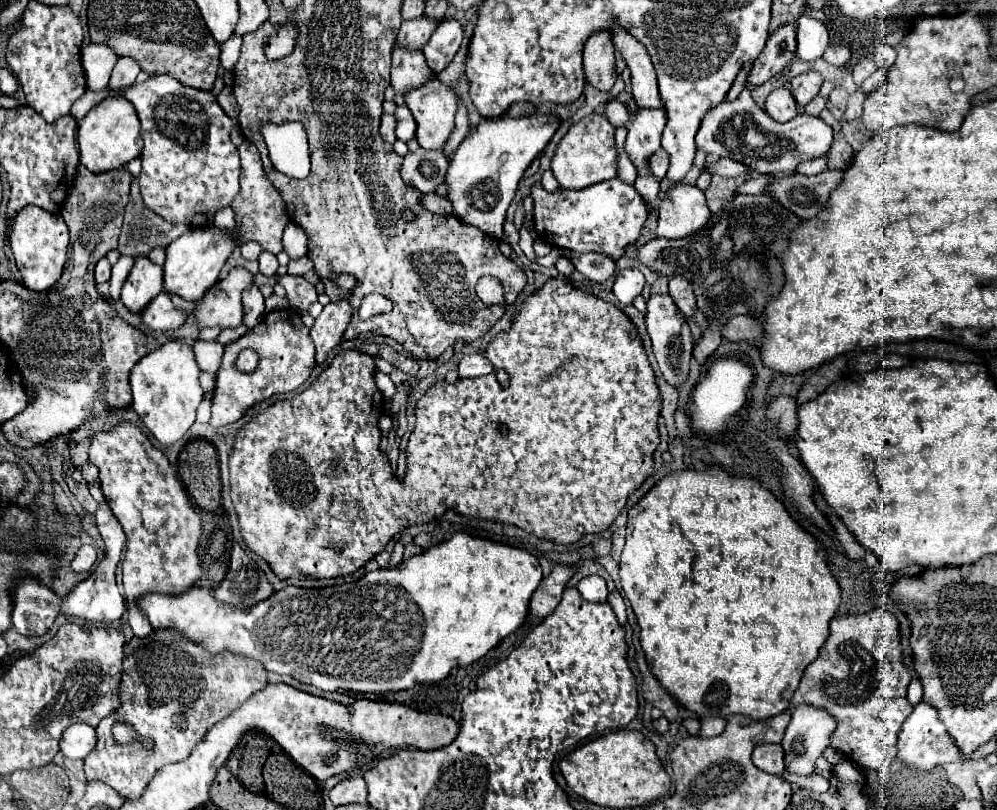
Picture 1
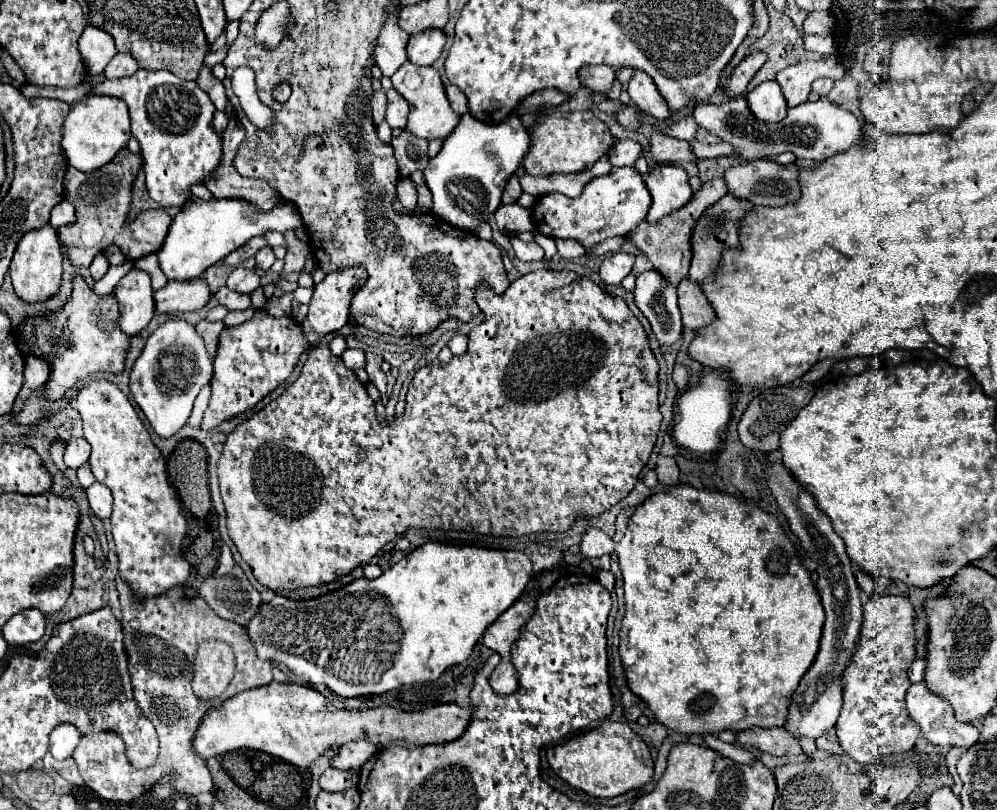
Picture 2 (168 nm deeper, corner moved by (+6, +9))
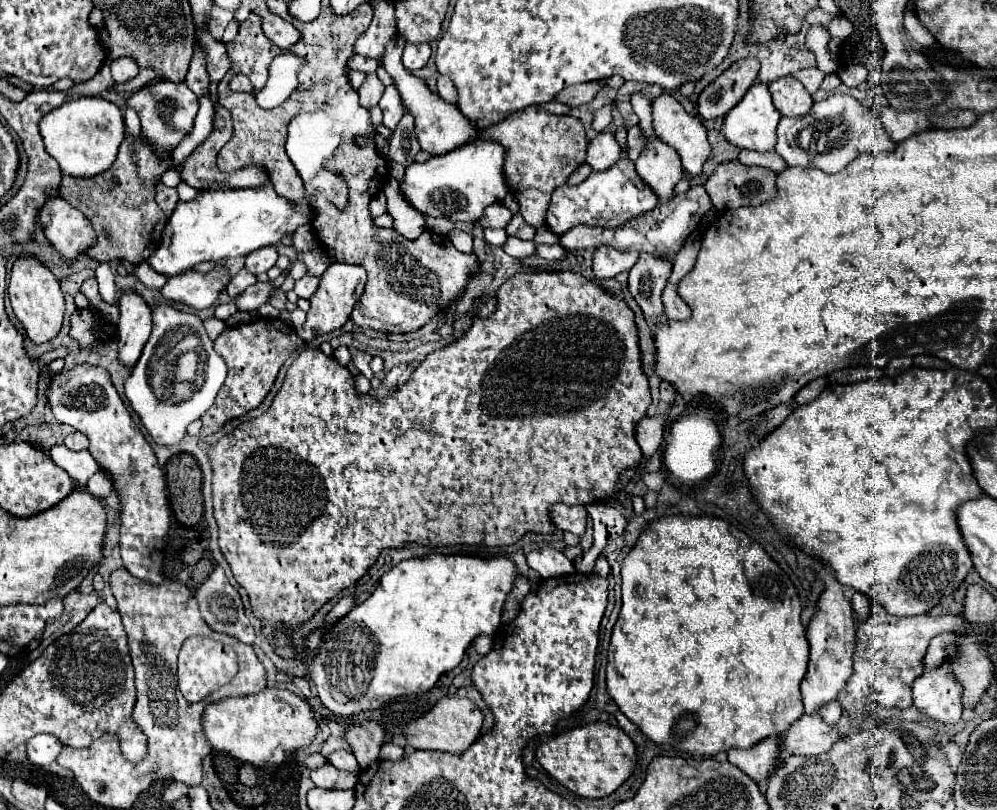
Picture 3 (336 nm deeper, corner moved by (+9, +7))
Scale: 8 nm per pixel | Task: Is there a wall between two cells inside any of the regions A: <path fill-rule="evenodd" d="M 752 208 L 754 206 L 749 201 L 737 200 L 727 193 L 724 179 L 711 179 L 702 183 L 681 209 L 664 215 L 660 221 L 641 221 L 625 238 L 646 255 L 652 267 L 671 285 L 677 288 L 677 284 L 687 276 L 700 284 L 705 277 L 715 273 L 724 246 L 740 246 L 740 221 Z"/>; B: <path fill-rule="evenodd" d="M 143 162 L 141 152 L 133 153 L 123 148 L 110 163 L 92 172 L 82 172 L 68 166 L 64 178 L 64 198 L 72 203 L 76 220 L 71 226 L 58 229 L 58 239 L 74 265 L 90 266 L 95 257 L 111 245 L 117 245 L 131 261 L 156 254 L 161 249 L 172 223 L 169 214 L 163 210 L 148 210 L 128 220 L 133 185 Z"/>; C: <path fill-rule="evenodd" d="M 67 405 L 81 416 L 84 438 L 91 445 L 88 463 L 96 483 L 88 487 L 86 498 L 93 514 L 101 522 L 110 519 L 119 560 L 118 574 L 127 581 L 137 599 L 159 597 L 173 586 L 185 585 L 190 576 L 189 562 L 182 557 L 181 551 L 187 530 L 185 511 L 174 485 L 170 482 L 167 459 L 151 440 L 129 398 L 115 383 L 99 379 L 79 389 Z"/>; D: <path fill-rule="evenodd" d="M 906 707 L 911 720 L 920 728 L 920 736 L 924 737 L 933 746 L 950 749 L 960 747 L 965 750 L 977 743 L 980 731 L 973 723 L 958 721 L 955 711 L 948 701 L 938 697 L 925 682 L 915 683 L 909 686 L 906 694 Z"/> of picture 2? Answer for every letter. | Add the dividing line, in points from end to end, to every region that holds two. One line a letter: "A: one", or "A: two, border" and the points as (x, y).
A: two, border (726, 192), (694, 224), (690, 237), (692, 254), (690, 268), (687, 271), (688, 275)
B: one
C: two, border (96, 482), (102, 482), (111, 493), (113, 499), (110, 518)
D: one

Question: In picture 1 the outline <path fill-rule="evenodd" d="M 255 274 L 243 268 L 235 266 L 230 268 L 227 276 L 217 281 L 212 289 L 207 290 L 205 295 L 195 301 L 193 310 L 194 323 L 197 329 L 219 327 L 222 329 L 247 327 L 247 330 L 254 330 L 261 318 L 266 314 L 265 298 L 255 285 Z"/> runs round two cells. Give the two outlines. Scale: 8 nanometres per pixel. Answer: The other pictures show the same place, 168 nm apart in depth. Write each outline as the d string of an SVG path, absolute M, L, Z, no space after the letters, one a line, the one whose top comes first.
M243 266L230 268L225 278L217 281L212 289L194 302L196 328L232 329L241 326L244 316L243 291L255 285L255 278L255 274Z
M256 285L250 286L243 291L242 306L244 316L242 326L247 327L247 330L254 330L257 327L261 318L266 314L265 298Z

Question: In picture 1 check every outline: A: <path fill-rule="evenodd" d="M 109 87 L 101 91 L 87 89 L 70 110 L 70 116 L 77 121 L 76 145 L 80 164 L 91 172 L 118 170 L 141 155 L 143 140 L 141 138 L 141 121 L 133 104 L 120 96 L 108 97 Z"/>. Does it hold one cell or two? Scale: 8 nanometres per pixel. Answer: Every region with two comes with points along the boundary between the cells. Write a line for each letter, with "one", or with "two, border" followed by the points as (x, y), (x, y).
A: two, border (108, 97), (95, 104), (77, 121)

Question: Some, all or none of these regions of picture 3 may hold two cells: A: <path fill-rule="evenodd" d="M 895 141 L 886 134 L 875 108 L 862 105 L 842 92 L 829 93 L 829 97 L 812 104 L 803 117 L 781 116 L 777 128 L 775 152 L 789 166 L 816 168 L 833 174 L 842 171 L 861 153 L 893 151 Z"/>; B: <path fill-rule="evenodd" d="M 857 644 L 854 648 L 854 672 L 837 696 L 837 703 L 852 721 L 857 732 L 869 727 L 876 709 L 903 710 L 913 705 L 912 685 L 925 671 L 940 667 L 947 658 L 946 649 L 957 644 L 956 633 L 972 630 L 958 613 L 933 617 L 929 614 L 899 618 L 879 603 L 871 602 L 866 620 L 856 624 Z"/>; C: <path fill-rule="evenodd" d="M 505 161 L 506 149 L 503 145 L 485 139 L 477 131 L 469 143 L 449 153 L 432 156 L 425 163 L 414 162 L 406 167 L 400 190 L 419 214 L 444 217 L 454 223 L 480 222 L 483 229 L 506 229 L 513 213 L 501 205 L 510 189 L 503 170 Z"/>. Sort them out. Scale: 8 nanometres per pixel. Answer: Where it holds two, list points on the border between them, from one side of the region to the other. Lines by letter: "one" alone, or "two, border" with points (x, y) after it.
A: one
B: two, border (955, 633), (945, 631), (936, 635), (930, 641), (921, 663), (923, 671)
C: two, border (500, 204), (489, 205), (482, 212), (479, 221)

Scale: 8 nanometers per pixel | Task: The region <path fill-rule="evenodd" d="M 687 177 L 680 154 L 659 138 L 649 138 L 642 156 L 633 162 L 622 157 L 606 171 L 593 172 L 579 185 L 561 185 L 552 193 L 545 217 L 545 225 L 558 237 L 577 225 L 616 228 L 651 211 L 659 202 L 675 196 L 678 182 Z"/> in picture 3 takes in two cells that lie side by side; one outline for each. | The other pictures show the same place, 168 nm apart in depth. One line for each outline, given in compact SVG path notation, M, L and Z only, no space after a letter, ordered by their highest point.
M649 138L642 156L635 161L635 171L652 189L659 202L675 196L678 182L687 177L680 154L659 138Z
M622 157L606 171L593 172L579 185L561 185L552 193L545 217L545 225L558 237L577 225L616 228L651 211L659 199L635 171L635 162Z

